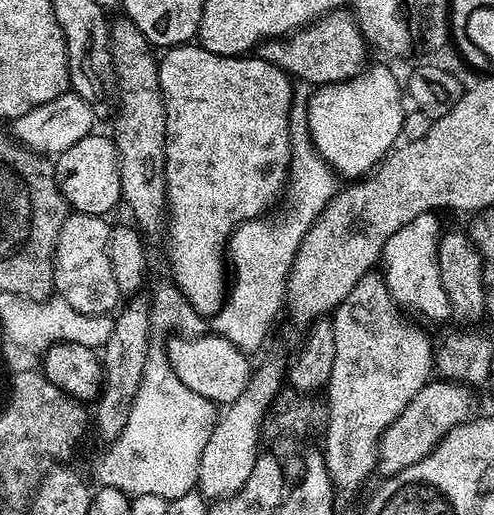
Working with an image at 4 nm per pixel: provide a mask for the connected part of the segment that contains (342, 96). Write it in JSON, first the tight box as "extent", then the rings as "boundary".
{"extent":[307,67,405,181],"boundary":[[[371,67],[359,72],[344,83],[324,83],[310,92],[307,101],[307,120],[309,133],[317,153],[331,166],[336,176],[355,181],[375,170],[385,156],[400,142],[403,134],[403,116],[405,114],[405,95],[401,83],[387,67]]]}

